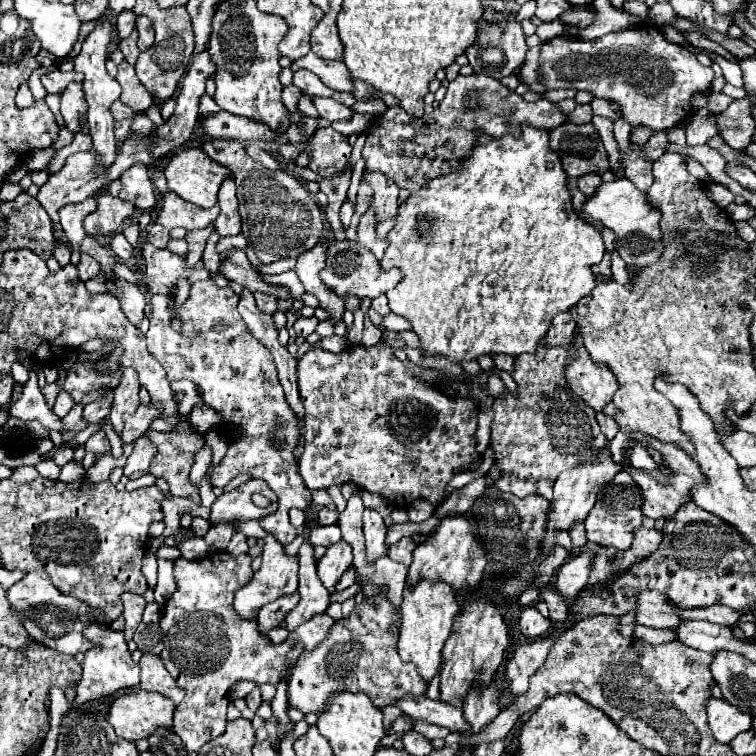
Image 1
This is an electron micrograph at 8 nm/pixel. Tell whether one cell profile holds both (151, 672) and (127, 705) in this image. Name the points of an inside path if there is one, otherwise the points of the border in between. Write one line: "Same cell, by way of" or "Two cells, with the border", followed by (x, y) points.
Two cells, with the border (138, 688), (144, 689), (148, 692), (160, 693), (161, 695), (168, 697), (170, 700), (173, 700), (176, 704)

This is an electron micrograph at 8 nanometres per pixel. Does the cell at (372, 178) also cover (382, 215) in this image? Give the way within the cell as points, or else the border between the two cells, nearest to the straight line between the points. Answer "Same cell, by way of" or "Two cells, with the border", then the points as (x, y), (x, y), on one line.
Same cell, by way of (378, 195)

